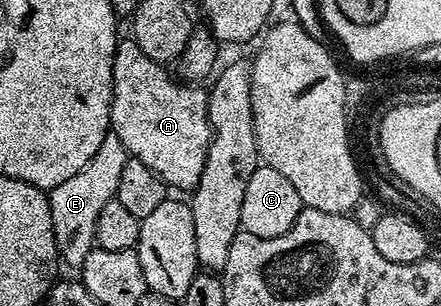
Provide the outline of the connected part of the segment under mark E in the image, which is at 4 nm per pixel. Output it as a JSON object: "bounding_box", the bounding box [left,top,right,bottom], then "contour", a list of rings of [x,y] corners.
{"bounding_box":[47,132,129,267],"contour":[[[109,132],[105,134],[98,152],[94,152],[94,156],[86,160],[86,168],[82,168],[82,172],[74,172],[70,180],[47,191],[50,220],[54,224],[54,240],[60,253],[59,259],[65,267],[80,267],[88,253],[96,246],[98,216],[102,208],[106,208],[106,204],[114,201],[122,168],[126,168],[129,157],[122,140],[118,140],[116,134]]]}

